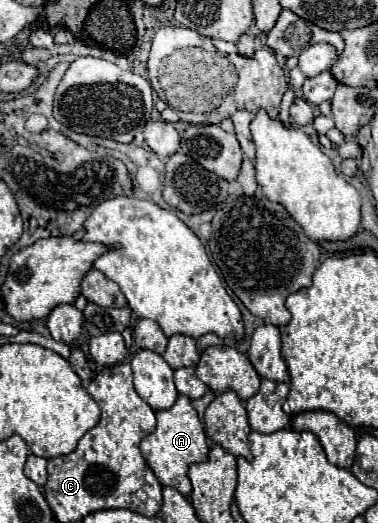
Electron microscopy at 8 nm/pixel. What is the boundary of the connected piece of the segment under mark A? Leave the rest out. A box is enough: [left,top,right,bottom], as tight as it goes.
[140,395,210,497]

